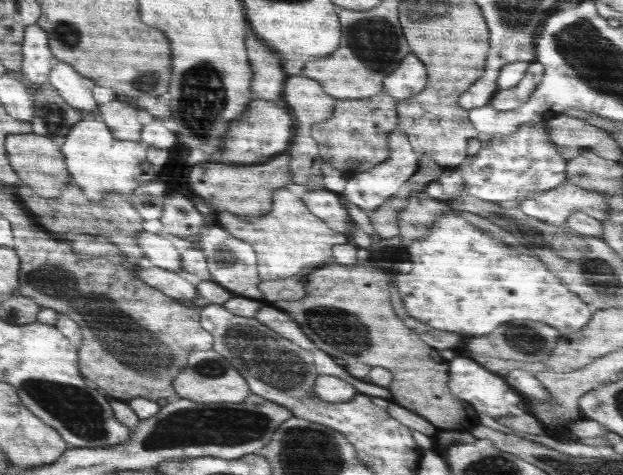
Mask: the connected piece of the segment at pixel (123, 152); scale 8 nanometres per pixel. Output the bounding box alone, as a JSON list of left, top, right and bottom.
[60,117,156,202]

